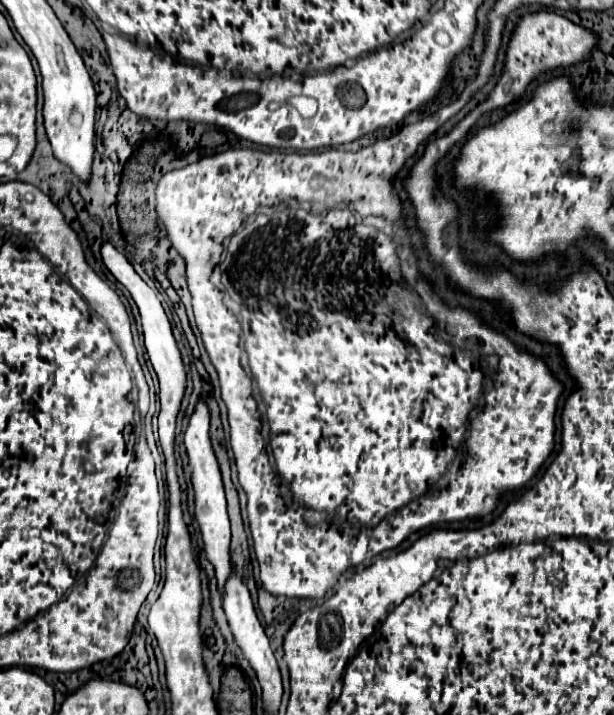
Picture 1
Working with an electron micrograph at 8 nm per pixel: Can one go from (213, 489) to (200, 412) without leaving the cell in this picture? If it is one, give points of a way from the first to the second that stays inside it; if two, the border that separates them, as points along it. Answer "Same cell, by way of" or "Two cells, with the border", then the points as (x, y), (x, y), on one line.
Same cell, by way of (206, 451)

